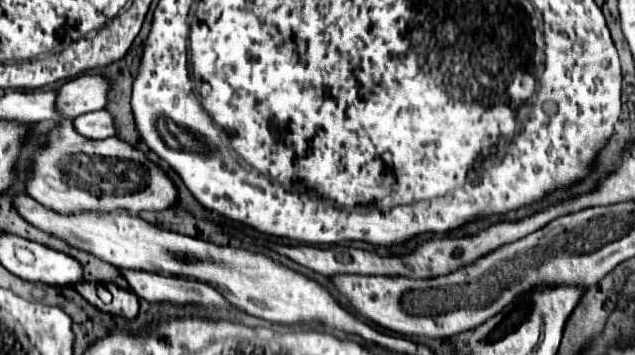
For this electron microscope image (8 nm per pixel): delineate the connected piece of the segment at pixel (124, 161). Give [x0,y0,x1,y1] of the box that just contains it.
[27,121,179,215]

